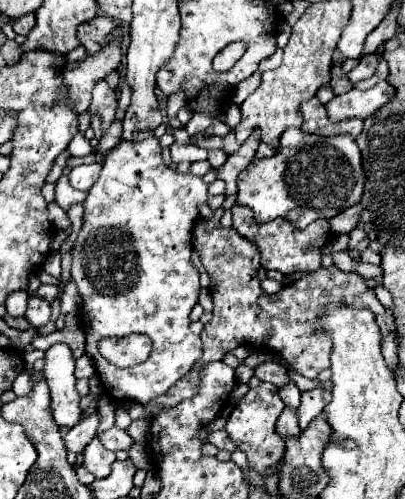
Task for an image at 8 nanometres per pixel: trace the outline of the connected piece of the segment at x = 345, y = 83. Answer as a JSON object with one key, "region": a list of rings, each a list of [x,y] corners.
{"region":[[[335,62],[333,68],[331,68],[331,82],[329,82],[329,86],[333,88],[335,94],[343,94],[343,92],[353,88],[349,78],[341,72],[341,63],[339,62]]]}

